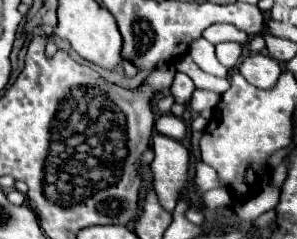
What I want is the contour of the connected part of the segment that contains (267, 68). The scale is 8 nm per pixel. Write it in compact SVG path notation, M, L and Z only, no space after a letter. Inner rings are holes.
M255 54L255 56L245 56L237 70L243 74L243 78L257 86L257 88L273 88L277 84L277 78L281 74L281 66L275 58L265 56L265 54Z

